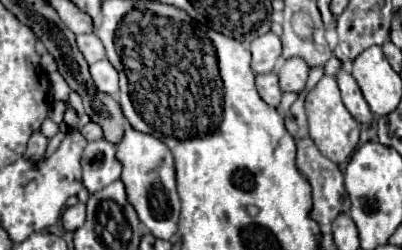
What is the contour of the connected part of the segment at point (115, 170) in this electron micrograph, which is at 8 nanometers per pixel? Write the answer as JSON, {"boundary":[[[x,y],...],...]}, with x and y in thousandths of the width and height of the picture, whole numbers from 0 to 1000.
{"boundary":[[[264,556],[219,572],[204,620],[204,676],[209,740],[224,772],[239,772],[244,756],[259,756],[269,732],[299,716],[303,660],[289,636],[289,588],[274,580]]]}

